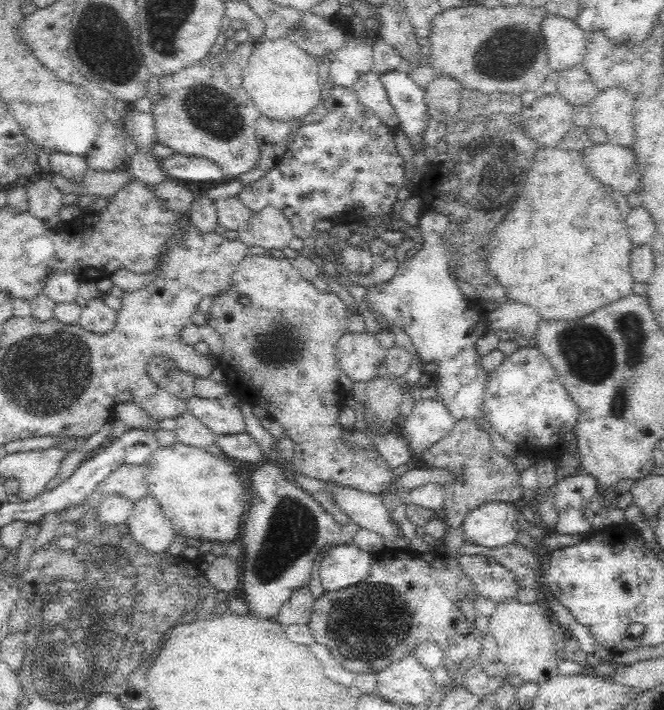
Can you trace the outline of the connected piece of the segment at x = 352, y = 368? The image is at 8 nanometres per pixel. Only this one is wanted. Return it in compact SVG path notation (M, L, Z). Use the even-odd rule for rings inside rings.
M347 333L336 344L336 361L346 378L367 383L377 377L385 352L374 334Z

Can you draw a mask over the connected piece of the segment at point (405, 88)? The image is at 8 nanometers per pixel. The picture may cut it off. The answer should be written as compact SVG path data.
M403 67L381 74L381 81L384 85L385 91L387 92L387 97L398 115L400 128L410 140L410 147L412 147L414 152L417 149L423 152L423 130L430 122L425 103L425 88L414 83L414 81L408 77L407 72Z

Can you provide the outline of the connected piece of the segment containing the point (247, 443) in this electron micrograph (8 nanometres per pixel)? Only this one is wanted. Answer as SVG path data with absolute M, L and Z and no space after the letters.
M246 431L236 434L217 435L214 442L220 447L224 458L238 458L256 464L262 460L262 449Z

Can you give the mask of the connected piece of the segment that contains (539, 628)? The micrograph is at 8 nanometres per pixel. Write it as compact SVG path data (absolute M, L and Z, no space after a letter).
M519 597L496 605L489 617L489 632L498 644L500 661L507 670L524 678L524 682L541 685L559 674L559 657L556 655L555 632L548 615L538 603L523 603Z

